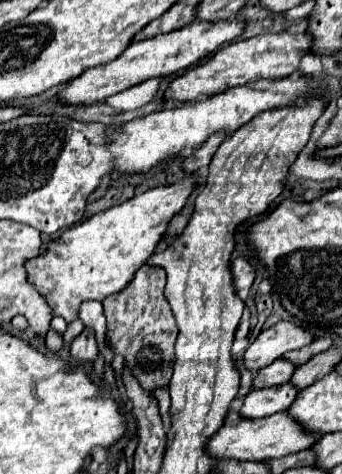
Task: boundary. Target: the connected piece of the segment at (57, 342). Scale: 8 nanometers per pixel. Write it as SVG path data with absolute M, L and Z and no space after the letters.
M50 328L46 335L46 347L52 354L56 354L63 346L63 339L54 329Z

